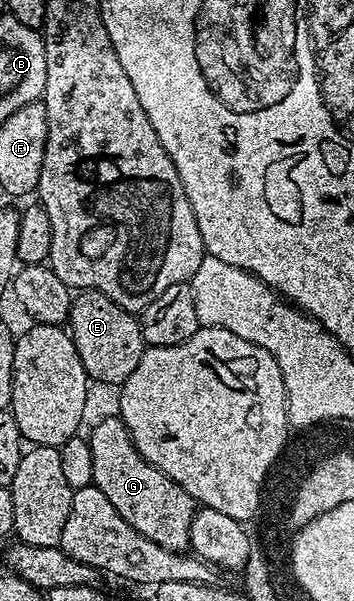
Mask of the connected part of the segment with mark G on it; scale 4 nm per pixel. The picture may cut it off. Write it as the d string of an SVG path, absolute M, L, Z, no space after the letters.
M120 416L105 419L94 429L88 430L87 440L91 447L91 459L95 459L95 475L93 484L107 495L111 507L139 531L139 535L147 535L151 543L159 543L172 553L184 553L189 549L191 523L197 514L198 504L179 483L175 483L163 471L159 471L151 463L139 455L127 427Z

